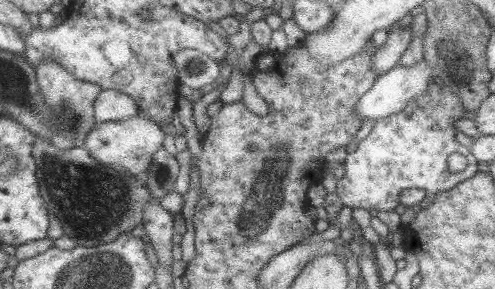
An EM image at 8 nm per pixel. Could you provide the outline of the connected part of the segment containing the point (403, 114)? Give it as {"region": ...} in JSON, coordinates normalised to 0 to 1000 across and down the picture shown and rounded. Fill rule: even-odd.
{"region":[[[881,280],[848,336],[826,349],[812,384],[760,415],[749,460],[701,526],[689,571],[697,606],[681,619],[677,661],[689,706],[711,723],[792,730],[808,706],[812,657],[844,651],[877,678],[952,616],[968,595],[966,554],[947,509],[923,491],[917,426],[931,415],[943,384],[913,304]],[[915,526],[927,526],[945,550],[941,585],[927,599],[913,599],[903,578],[903,547]]]}

